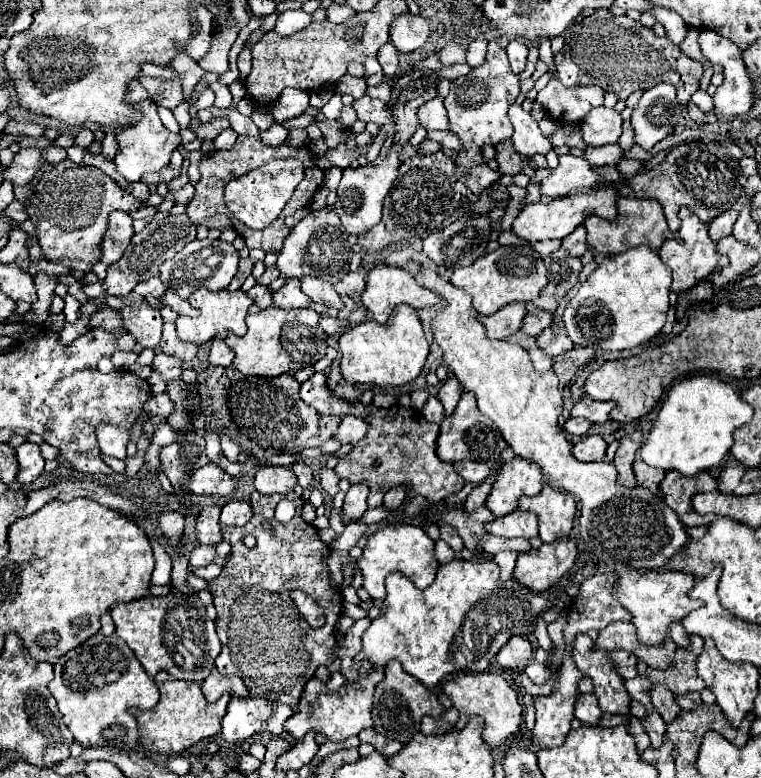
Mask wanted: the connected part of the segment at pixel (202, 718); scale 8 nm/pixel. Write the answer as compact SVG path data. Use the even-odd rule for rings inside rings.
M164 670L156 674L156 684L160 690L160 702L150 710L130 710L138 724L140 724L140 742L150 752L160 754L182 754L192 744L196 744L202 738L216 736L220 732L220 720L226 714L226 706L230 702L230 694L224 694L216 704L206 702L204 694L200 692L200 686L196 682L184 682L174 680Z

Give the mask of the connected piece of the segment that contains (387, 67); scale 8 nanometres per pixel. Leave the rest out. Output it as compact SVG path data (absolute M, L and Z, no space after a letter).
M388 42L382 46L382 50L378 52L378 62L382 66L382 72L388 78L394 78L398 72L398 50L394 50L394 44Z

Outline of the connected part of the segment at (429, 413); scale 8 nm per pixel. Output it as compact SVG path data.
M430 396L430 398L424 402L422 414L424 414L430 422L434 422L434 424L440 424L440 422L444 420L444 408L442 408L438 397Z

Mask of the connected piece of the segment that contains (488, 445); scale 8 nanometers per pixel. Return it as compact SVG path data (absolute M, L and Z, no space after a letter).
M464 392L454 414L440 424L440 436L436 442L438 458L442 458L446 462L474 460L474 462L484 462L488 466L494 466L504 448L506 448L506 442L504 442L502 434L498 432L498 428L494 426L494 422L478 410L474 394Z

